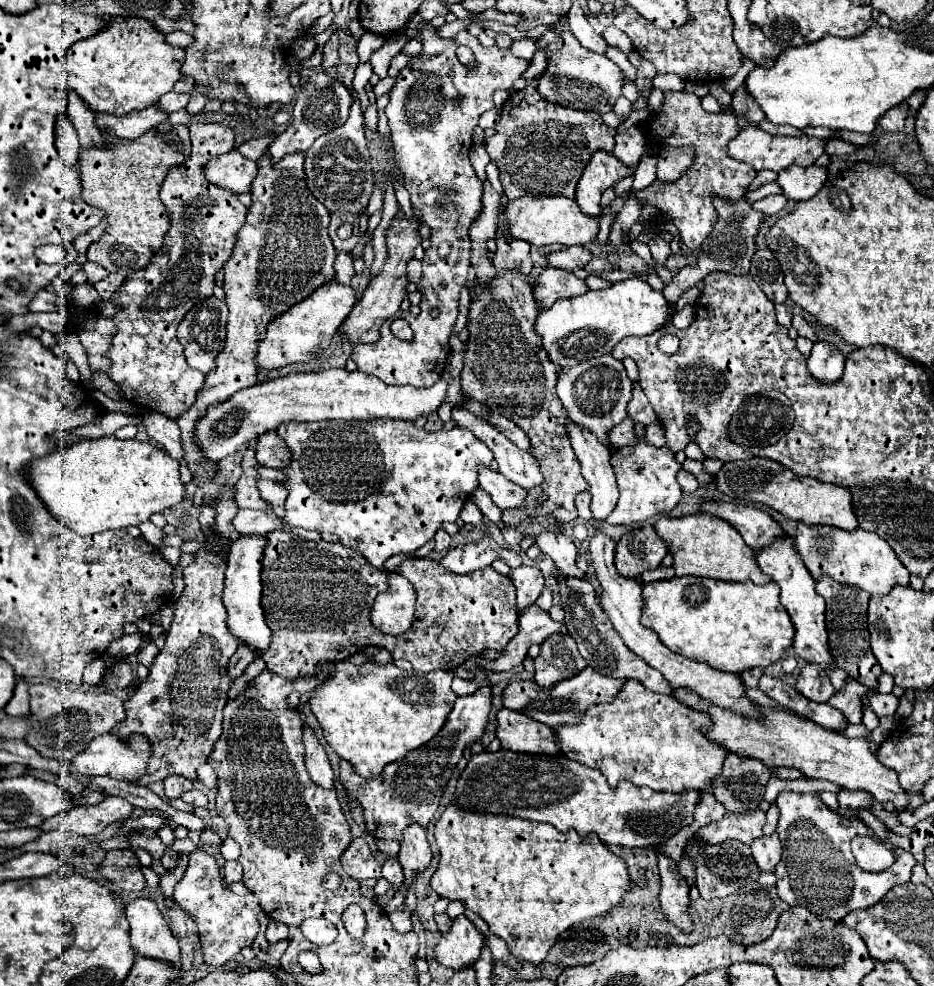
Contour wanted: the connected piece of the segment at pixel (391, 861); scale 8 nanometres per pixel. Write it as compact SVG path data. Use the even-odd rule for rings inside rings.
M387 858L381 866L381 876L385 880L389 880L393 886L401 886L405 876L403 876L403 868L399 868L399 862L397 858Z

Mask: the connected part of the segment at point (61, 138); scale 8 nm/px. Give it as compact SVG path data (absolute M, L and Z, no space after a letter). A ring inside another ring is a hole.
M61 114L57 118L57 124L55 124L55 148L57 148L61 160L67 166L75 166L77 164L81 146L79 146L77 132L75 132L69 116L65 116L65 114Z

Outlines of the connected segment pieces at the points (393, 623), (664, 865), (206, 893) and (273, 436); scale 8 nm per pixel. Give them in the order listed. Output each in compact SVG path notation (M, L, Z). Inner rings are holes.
M399 576L399 582L391 582L389 590L375 598L371 608L371 624L383 634L399 636L411 628L415 614L415 590Z
M659 854L659 874L661 874L661 910L669 922L673 922L681 932L691 934L693 922L689 920L689 888L679 880L679 872L675 872L675 860Z
M199 848L189 852L185 874L175 884L175 900L195 920L197 936L201 940L203 960L209 966L225 966L235 954L241 952L243 946L253 944L259 932L259 922L257 922L257 916L261 912L259 902L255 898L241 898L233 894L225 886L215 858Z
M277 432L261 434L257 442L257 460L267 468L287 468L291 462L291 452L283 440L279 440Z

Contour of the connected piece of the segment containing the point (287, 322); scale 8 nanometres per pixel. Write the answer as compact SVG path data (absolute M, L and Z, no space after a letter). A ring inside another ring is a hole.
M331 280L331 284L323 284L319 292L313 292L303 304L295 304L291 312L285 312L279 316L279 320L271 322L271 328L265 332L265 340L259 342L259 354L257 364L261 370L271 368L283 368L293 362L309 362L313 356L323 352L331 338L335 336L341 322L347 318L351 308L355 306L355 290L347 284Z

